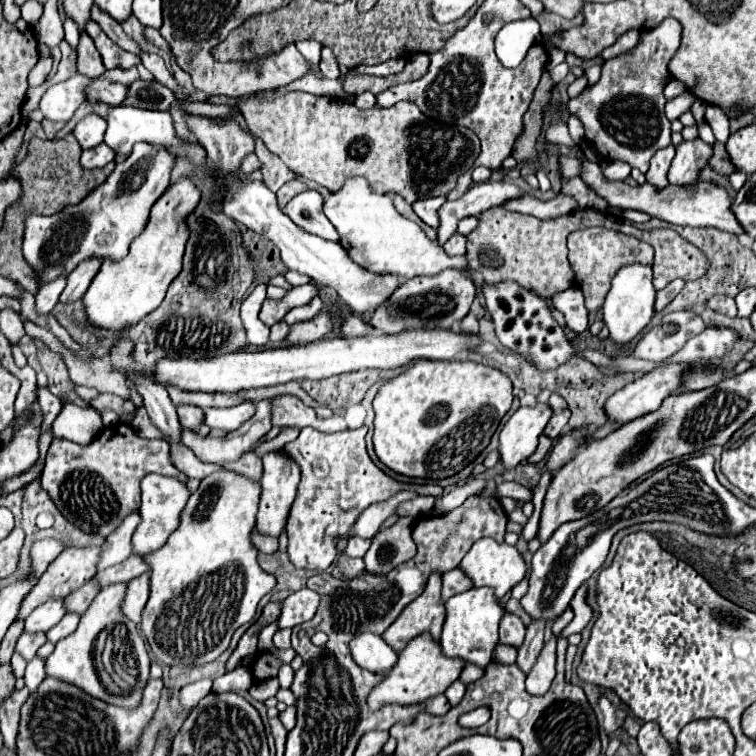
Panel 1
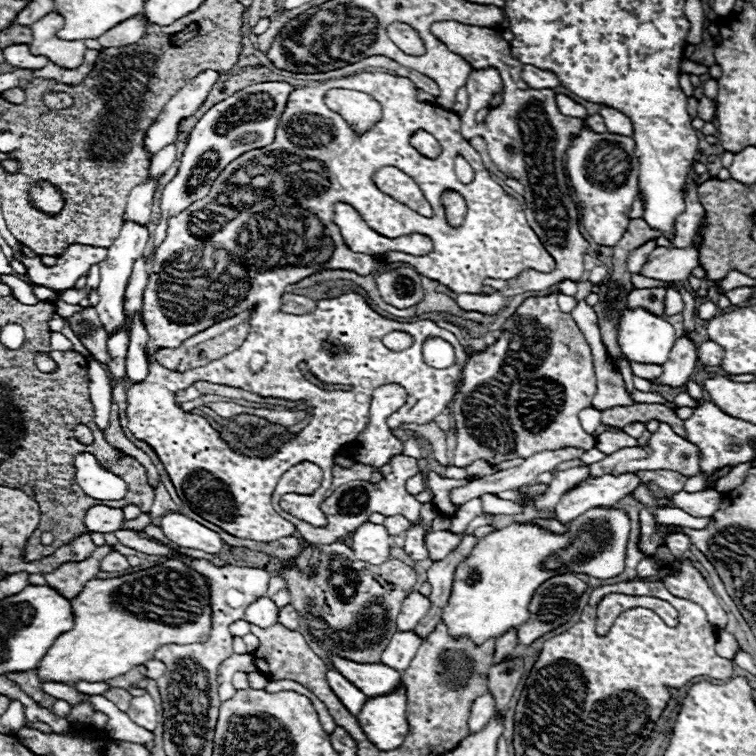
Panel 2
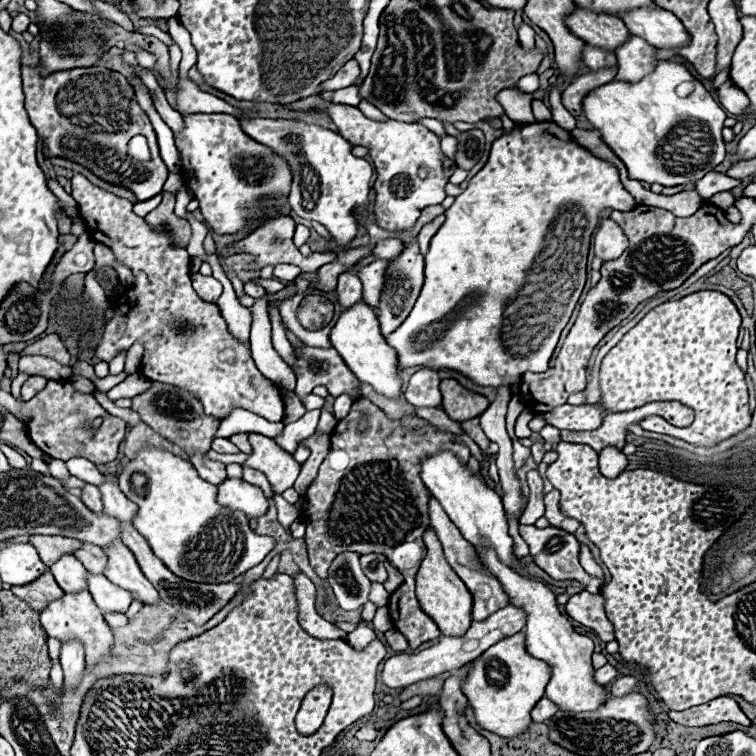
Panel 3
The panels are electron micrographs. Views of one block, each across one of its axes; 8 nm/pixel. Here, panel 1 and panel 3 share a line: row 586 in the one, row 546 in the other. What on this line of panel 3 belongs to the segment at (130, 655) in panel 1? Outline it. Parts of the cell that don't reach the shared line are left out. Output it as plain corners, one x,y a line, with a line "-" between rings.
112,542
104,548
108,556
108,564
104,570
104,576
118,584
120,588
128,590
134,598
140,598
144,604
154,604
160,600
156,588
144,578
140,572
134,554
122,544
122,542

